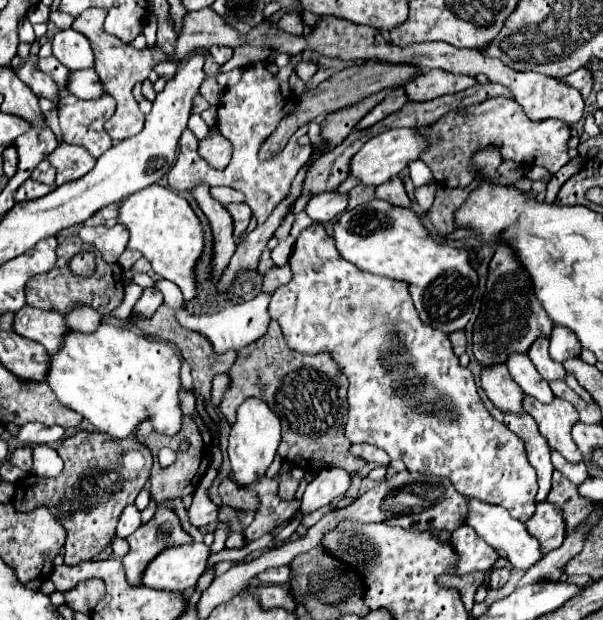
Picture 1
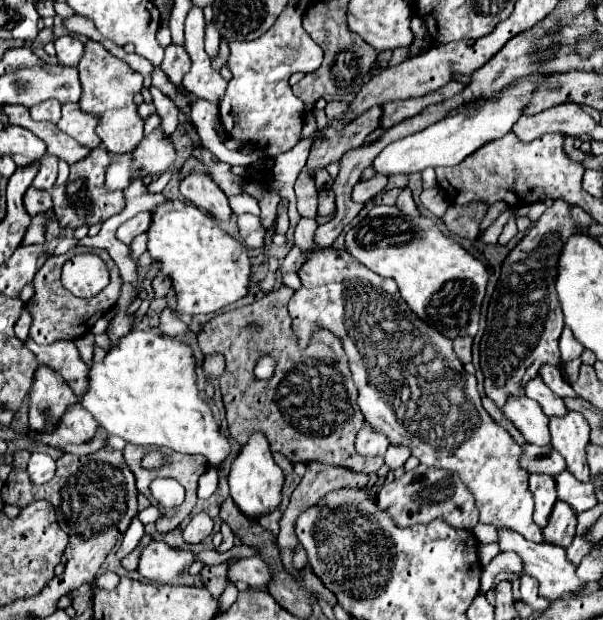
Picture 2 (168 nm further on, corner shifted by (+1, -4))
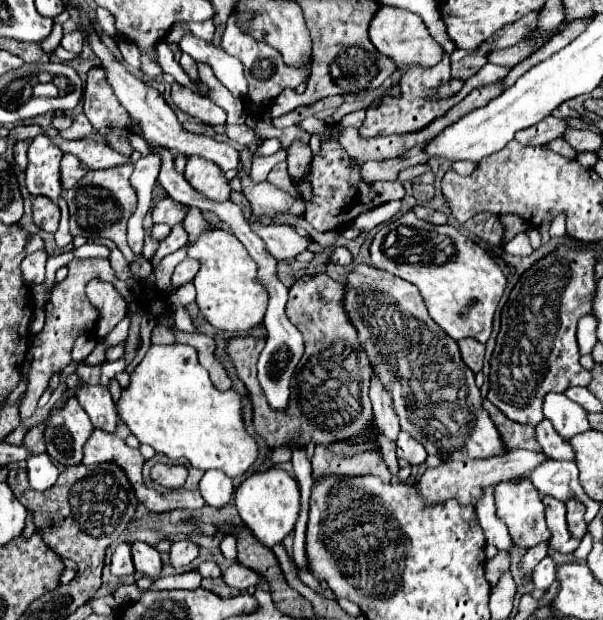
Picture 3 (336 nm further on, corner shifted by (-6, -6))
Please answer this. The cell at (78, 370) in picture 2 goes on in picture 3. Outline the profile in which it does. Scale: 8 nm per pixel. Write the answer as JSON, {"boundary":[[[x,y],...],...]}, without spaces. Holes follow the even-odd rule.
{"boundary":[[[68,375],[66,377],[68,387],[80,387],[78,389],[78,401],[84,407],[84,411],[88,413],[92,425],[96,429],[102,429],[106,433],[116,433],[116,425],[118,425],[118,413],[116,413],[116,405],[112,401],[112,395],[108,389],[102,389],[100,385],[82,385],[78,375]]]}

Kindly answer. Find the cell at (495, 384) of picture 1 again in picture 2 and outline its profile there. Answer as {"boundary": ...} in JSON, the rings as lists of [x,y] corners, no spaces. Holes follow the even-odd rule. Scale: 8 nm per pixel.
{"boundary":[[[511,395],[511,399],[507,399],[505,407],[501,409],[501,413],[521,431],[527,443],[549,445],[551,439],[547,429],[549,417],[541,411],[541,407],[535,401],[527,397]]]}

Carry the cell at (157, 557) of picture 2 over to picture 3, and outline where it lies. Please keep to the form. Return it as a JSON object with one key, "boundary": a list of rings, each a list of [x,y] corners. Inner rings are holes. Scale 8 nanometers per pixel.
{"boundary":[[[132,543],[130,551],[132,551],[132,561],[134,561],[136,571],[140,571],[140,573],[144,573],[148,577],[160,575],[162,559],[160,559],[160,553],[152,545]]]}

